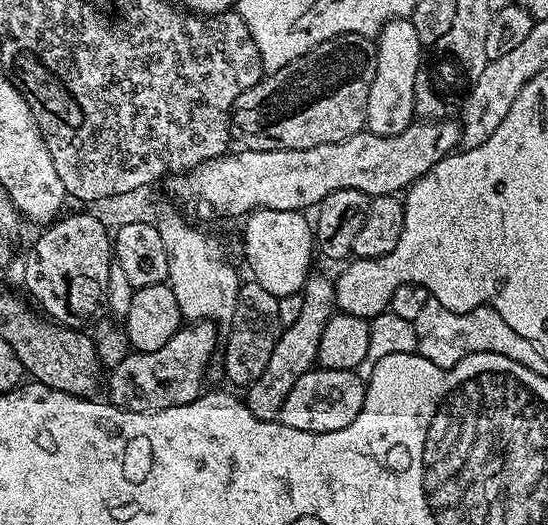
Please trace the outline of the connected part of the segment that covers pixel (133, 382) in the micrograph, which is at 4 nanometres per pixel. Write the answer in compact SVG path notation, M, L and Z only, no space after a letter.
M208 322L185 324L163 348L156 352L138 354L130 352L116 366L108 371L108 401L113 405L131 410L141 410L145 414L152 410L166 410L193 402L202 393L201 380L217 342L217 334Z

